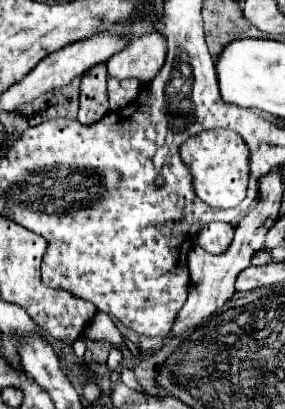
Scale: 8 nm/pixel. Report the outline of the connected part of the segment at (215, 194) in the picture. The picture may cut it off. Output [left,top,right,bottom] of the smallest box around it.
[180,129,250,209]

